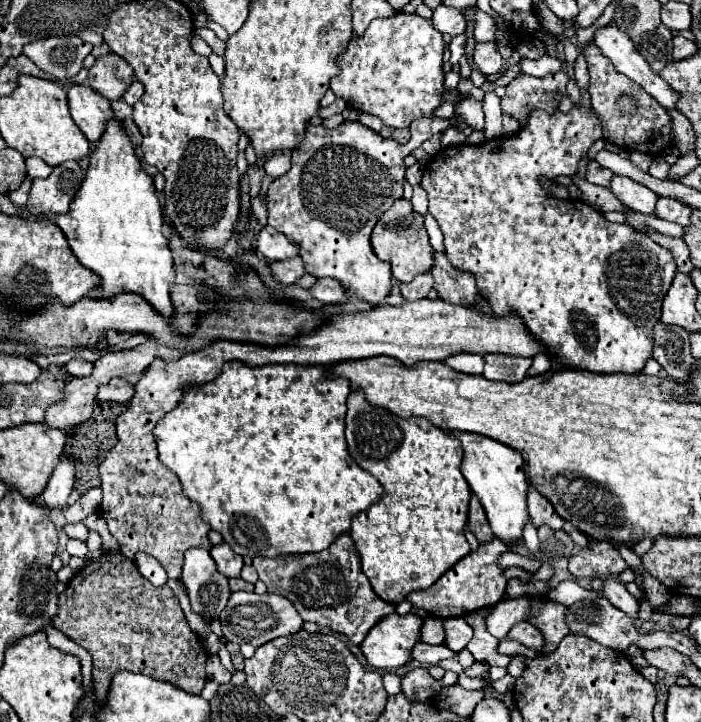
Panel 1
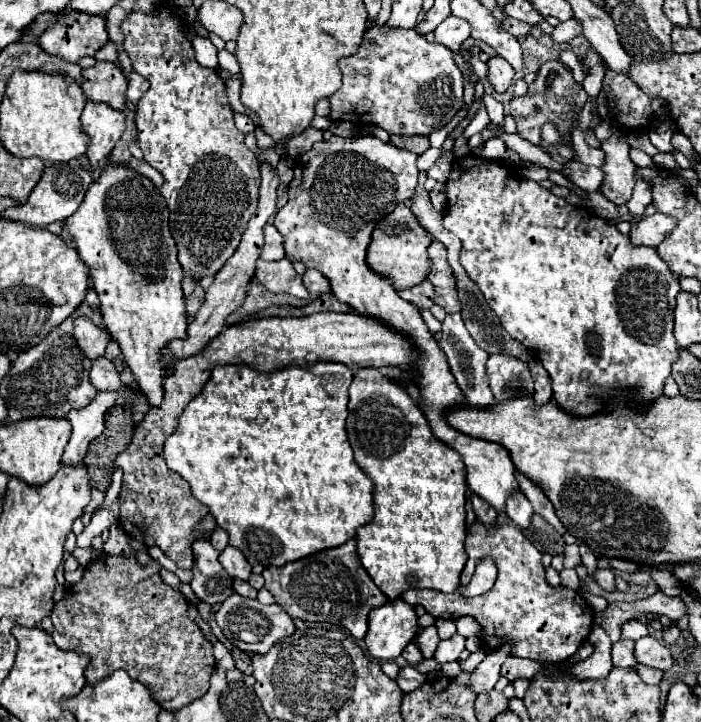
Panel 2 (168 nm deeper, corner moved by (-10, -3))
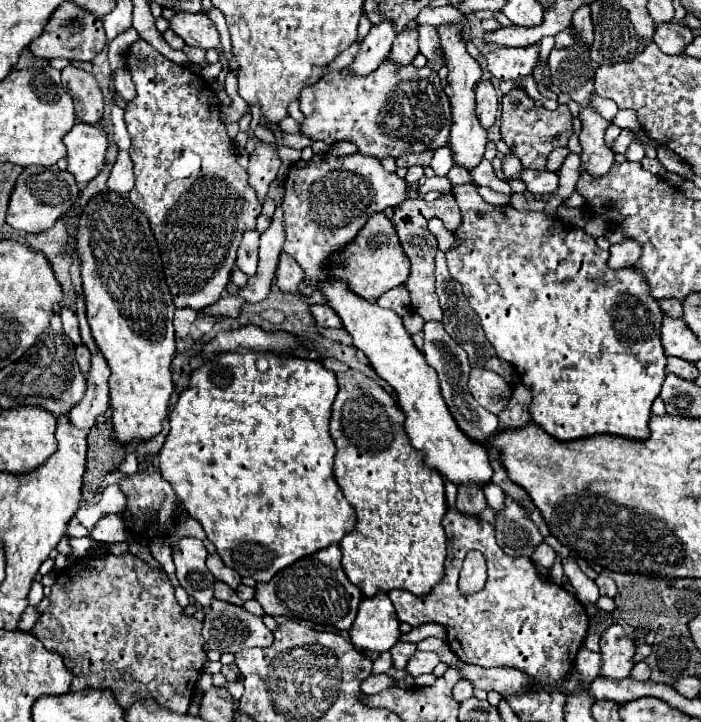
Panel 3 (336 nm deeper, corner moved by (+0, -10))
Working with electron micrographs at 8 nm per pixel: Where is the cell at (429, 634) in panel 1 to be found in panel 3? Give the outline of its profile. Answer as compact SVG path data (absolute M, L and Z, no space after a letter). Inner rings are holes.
M396 642L396 646L392 646L390 654L392 654L392 666L396 670L404 670L408 658L416 652L416 644L408 644L408 642Z

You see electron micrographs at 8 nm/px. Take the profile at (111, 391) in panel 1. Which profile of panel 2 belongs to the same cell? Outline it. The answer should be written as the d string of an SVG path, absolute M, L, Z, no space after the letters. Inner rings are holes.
M100 357L96 363L92 363L92 371L90 371L90 381L92 385L104 393L104 391L112 391L112 393L122 393L124 383L120 381L120 373L116 371L114 363L106 357Z

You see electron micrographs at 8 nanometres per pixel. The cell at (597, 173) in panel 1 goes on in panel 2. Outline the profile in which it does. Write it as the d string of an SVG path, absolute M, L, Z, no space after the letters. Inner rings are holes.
M566 163L566 173L564 173L574 185L582 187L584 191L596 193L598 187L602 185L602 169L600 167L584 167L582 163Z

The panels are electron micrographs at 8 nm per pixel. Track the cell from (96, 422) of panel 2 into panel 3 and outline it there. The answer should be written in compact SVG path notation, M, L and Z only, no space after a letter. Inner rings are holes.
M100 352L92 354L90 372L86 376L86 394L70 410L70 422L76 428L90 430L96 422L96 416L108 410L108 376L110 368Z

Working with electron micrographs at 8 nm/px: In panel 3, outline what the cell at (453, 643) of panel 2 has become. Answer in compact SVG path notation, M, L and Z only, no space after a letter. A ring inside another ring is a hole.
M416 652L416 654L412 654L412 658L408 658L406 672L412 678L418 678L422 674L430 674L438 662L440 662L438 654L432 654L432 652Z

